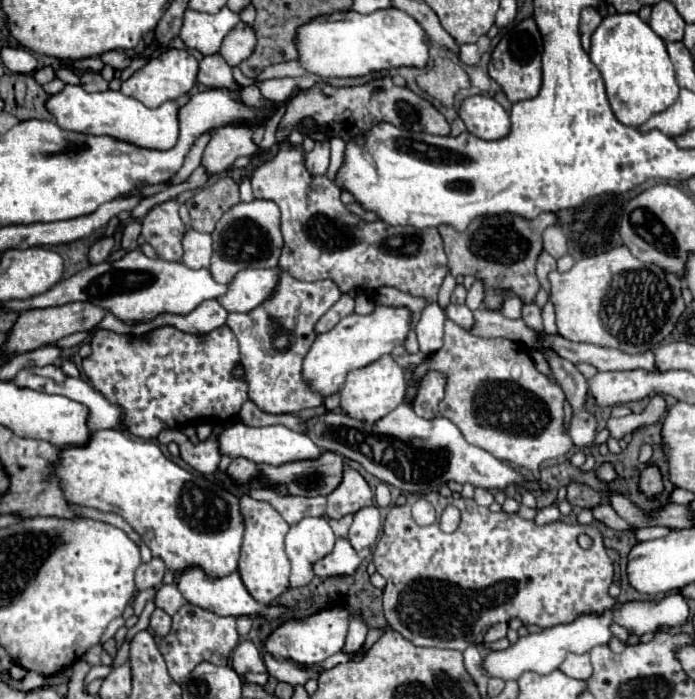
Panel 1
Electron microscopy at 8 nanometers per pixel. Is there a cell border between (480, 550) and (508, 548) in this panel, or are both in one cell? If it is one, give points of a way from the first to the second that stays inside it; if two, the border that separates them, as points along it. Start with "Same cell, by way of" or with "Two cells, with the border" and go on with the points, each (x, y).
Same cell, by way of (491, 556)

